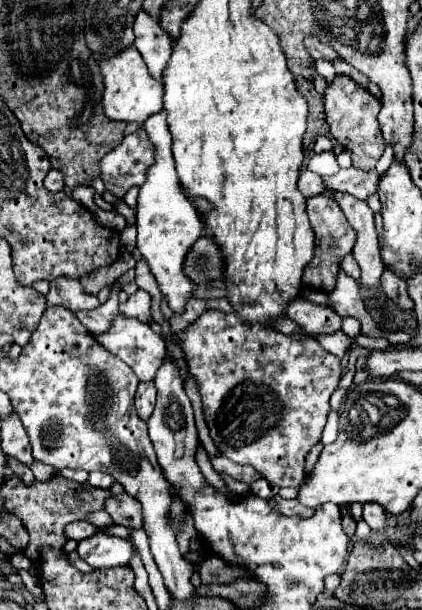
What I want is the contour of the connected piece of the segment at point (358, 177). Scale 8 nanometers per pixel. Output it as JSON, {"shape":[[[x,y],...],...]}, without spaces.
{"shape":[[[351,166],[351,168],[339,170],[335,176],[325,176],[323,180],[325,180],[327,188],[351,192],[351,194],[355,194],[355,198],[367,200],[377,190],[379,174],[377,174],[377,170],[357,170],[355,166]]]}

